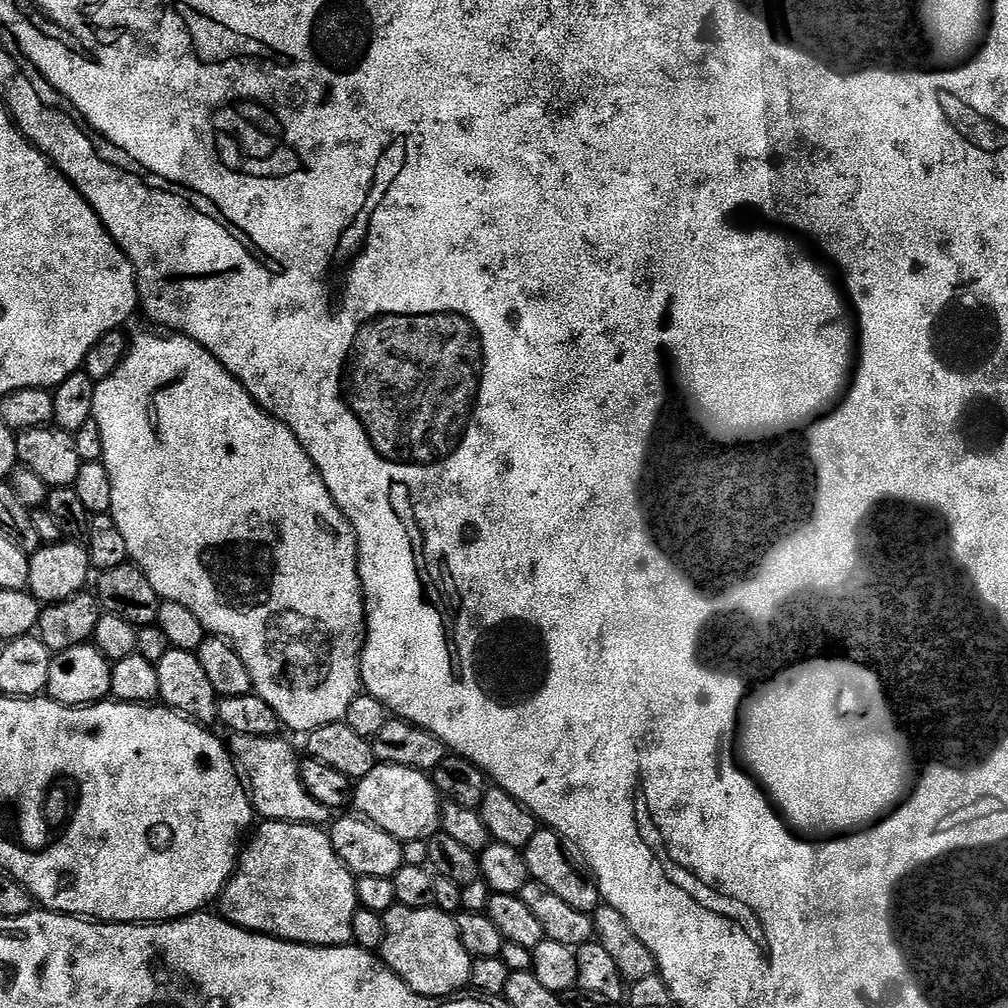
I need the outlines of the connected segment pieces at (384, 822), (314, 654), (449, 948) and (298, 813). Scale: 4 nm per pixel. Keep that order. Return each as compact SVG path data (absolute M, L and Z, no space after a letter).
M377 763L366 778L355 781L351 807L374 826L394 834L402 842L420 840L440 831L442 797L432 784L429 773L406 766Z
M140 332L136 337L133 335L122 366L118 366L118 370L114 370L114 374L110 374L110 378L99 381L94 394L92 419L96 420L98 429L102 434L102 450L104 451L102 462L106 466L106 470L110 470L110 482L112 483L112 510L110 515L114 518L114 522L118 522L118 530L124 535L128 559L142 570L142 574L146 574L146 578L150 578L150 586L154 586L154 590L160 595L161 601L169 600L170 602L178 602L178 606L186 606L186 610L190 610L190 614L194 614L194 618L198 618L198 622L202 622L205 633L220 637L236 651L238 658L242 658L242 662L246 662L246 670L250 670L255 695L262 697L266 702L270 702L270 706L274 706L274 714L278 714L281 725L287 731L289 728L292 732L307 734L318 730L318 726L339 724L348 715L350 702L354 702L354 698L361 695L362 692L360 656L364 652L364 641L366 639L364 588L360 585L360 551L356 548L356 535L352 529L352 523L342 514L342 510L334 502L330 490L326 490L326 482L322 482L322 474L318 474L314 462L306 454L306 450L302 450L298 438L294 438L294 434L283 422L275 420L271 414L262 411L256 405L254 397L220 365L218 358L214 358L214 354L210 354L210 350L206 350L198 342L194 342L189 336L183 334L160 335L164 336L151 336L148 332Z
M395 904L383 913L384 941L379 955L390 971L398 974L412 992L425 998L440 996L452 998L465 987L472 978L473 956L462 946L458 938L458 926L449 913L435 906L430 908L407 908Z
M233 735L230 740L232 761L240 779L244 781L244 787L248 790L248 797L252 799L252 807L257 817L265 821L277 820L287 824L314 824L324 826L329 823L330 809L322 806L322 802L314 802L304 785L304 779L300 773L301 757L296 757L292 744L280 736L267 736L266 738L254 738L253 736Z

